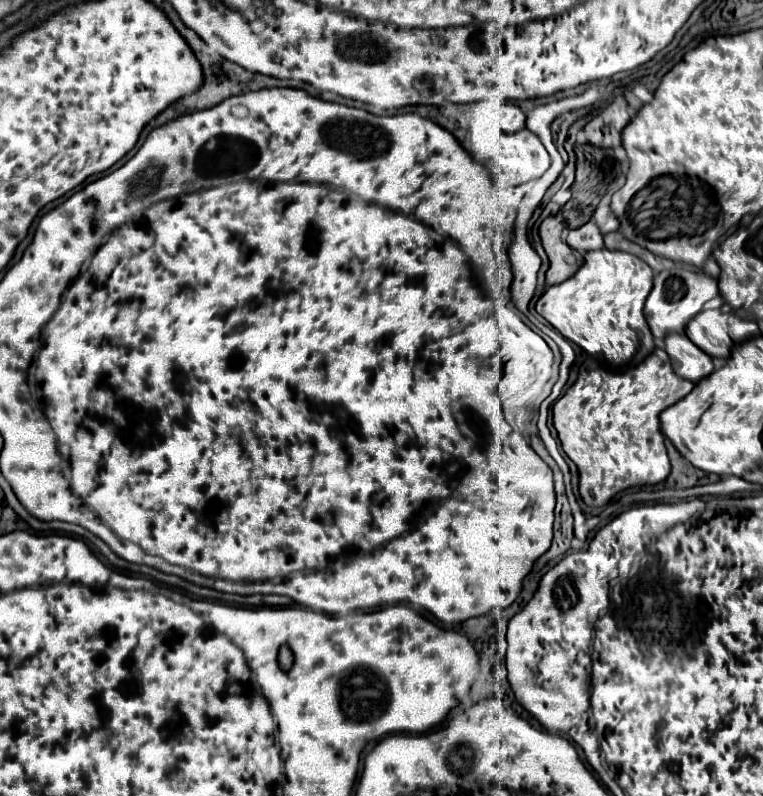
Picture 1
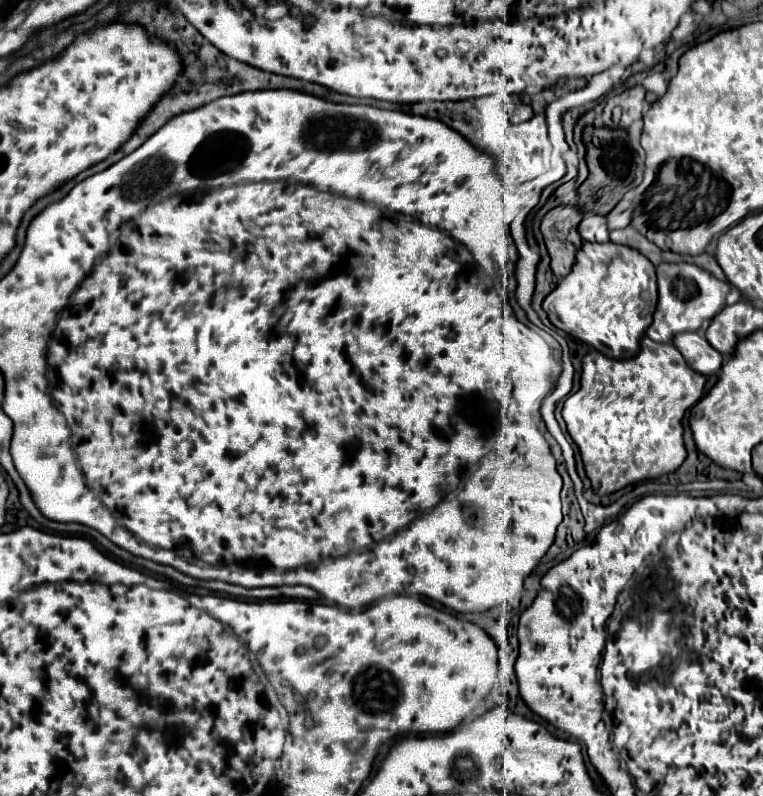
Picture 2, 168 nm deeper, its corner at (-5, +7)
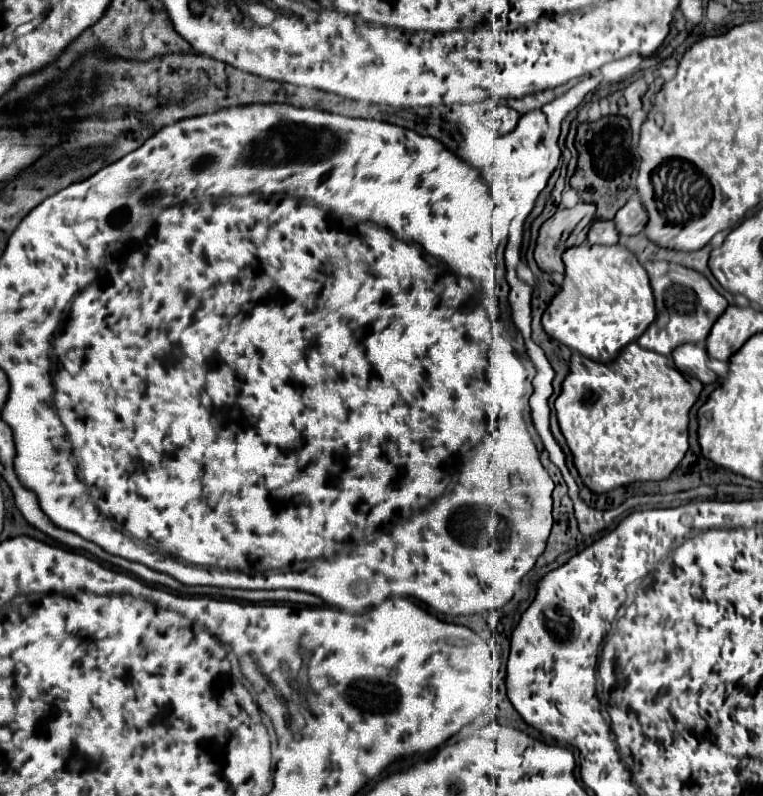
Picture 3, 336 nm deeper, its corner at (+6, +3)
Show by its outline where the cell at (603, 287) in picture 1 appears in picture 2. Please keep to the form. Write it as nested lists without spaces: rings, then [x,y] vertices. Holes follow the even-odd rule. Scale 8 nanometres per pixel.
[[[584,241],[570,275],[544,299],[544,311],[554,327],[612,359],[630,359],[640,351],[640,339],[652,323],[656,305],[654,265],[638,249],[612,241]]]

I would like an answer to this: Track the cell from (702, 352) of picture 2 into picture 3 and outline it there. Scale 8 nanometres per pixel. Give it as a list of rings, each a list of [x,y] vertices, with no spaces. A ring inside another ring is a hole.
[[[695,343],[679,345],[673,351],[673,361],[681,373],[691,375],[691,377],[699,379],[701,383],[713,383],[717,379],[715,373],[711,373],[707,367],[709,355],[707,355],[703,345],[695,345]]]

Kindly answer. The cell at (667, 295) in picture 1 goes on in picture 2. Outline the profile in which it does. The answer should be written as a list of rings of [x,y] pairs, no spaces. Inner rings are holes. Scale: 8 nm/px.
[[[660,263],[658,273],[658,309],[654,313],[654,323],[646,331],[652,341],[670,343],[674,335],[684,331],[700,331],[706,327],[726,305],[726,295],[730,285],[718,281],[712,273],[704,271],[692,263]]]

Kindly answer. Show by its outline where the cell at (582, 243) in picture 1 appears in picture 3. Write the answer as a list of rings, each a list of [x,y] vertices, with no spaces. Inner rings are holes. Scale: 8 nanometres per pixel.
[[[593,221],[587,241],[589,243],[599,243],[599,245],[615,245],[619,239],[619,233],[611,221]]]

